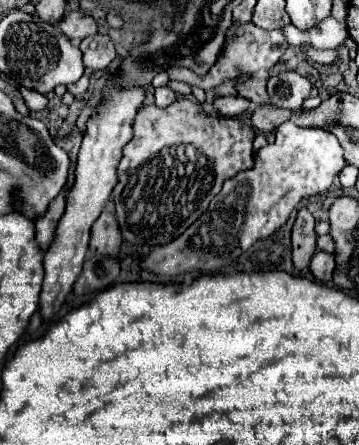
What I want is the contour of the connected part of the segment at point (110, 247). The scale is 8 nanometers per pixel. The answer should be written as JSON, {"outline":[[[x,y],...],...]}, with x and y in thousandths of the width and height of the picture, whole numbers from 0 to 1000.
{"outline":[[[290,472],[256,508],[251,562],[273,566],[273,571],[329,575],[334,571],[334,548],[340,548],[340,530],[334,530],[323,485],[312,476]]]}

